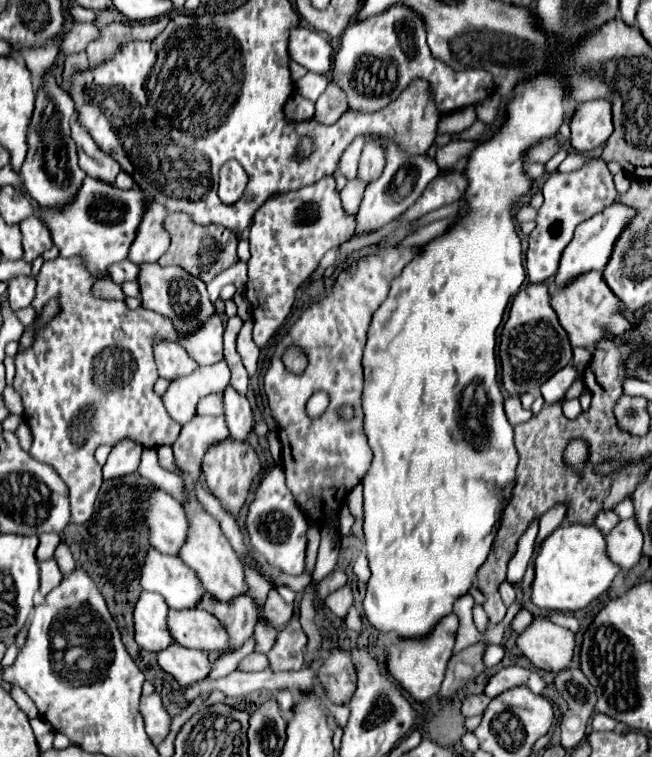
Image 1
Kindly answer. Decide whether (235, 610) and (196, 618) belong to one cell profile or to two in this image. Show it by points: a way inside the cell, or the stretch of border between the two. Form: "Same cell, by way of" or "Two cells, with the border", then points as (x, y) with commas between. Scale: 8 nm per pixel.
Two cells, with the border (197, 608), (209, 611), (225, 625), (229, 635), (229, 649), (225, 650), (224, 653)

